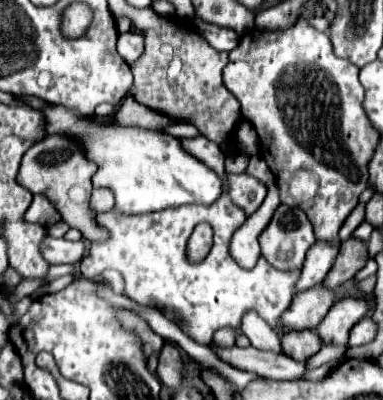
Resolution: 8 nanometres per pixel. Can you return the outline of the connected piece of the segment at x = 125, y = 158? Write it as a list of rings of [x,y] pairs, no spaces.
[[[53,105],[43,111],[47,121],[47,133],[73,133],[85,145],[85,153],[89,153],[91,161],[97,161],[99,169],[93,179],[95,189],[113,189],[115,209],[125,215],[141,215],[151,213],[153,209],[167,209],[167,207],[181,207],[181,205],[211,205],[223,195],[223,179],[203,165],[197,157],[187,153],[181,145],[181,139],[167,135],[167,133],[153,133],[147,129],[137,127],[117,127],[111,123],[101,123],[93,117],[81,117],[75,111],[65,107]]]

